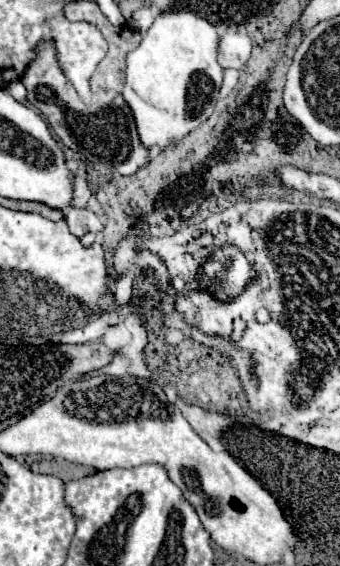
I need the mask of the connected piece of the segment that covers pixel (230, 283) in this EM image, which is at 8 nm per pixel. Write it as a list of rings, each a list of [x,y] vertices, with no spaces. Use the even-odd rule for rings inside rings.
[[[222,247],[202,265],[198,277],[202,289],[212,291],[220,299],[228,299],[238,295],[256,277],[256,271],[244,253],[234,247]]]

